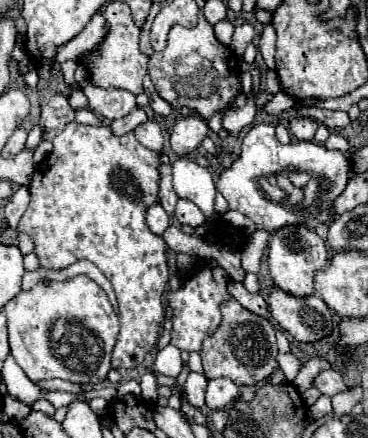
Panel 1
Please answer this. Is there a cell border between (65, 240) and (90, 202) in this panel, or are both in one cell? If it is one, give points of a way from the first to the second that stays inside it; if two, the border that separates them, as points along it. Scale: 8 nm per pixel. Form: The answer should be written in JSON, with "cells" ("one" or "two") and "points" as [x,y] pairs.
{"cells":"one","points":[[80,223]]}

